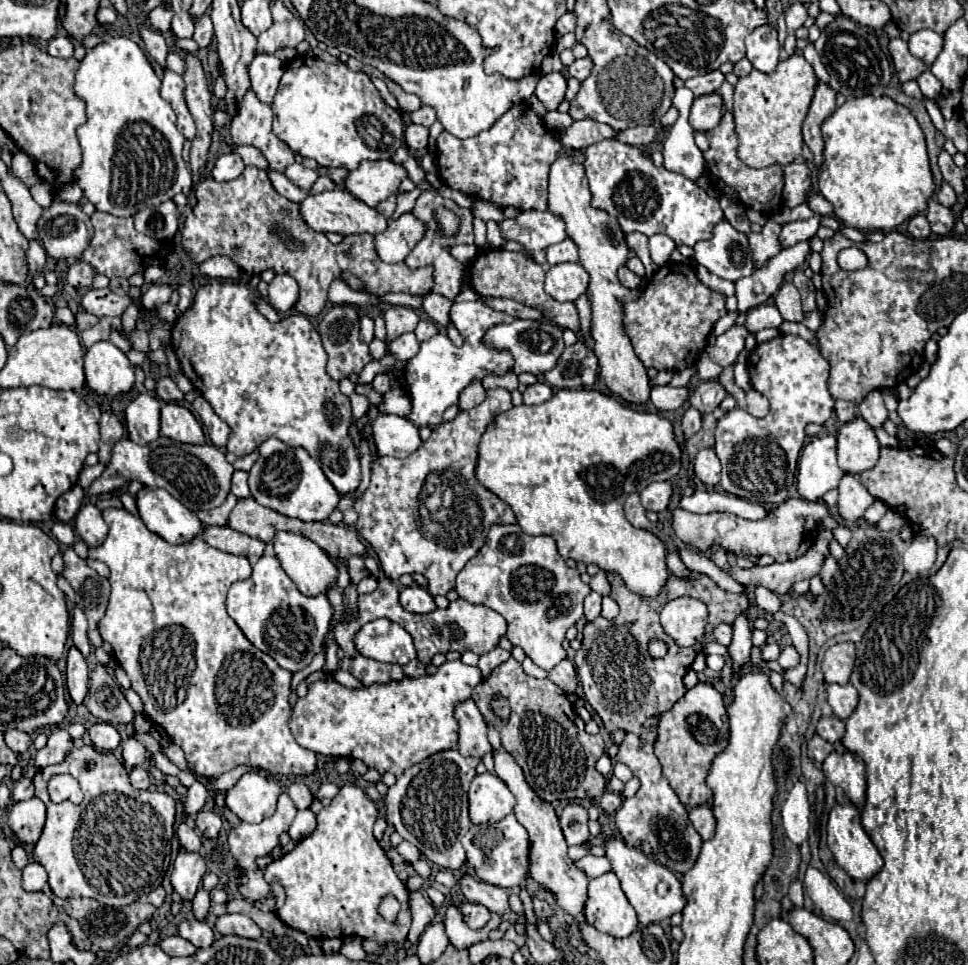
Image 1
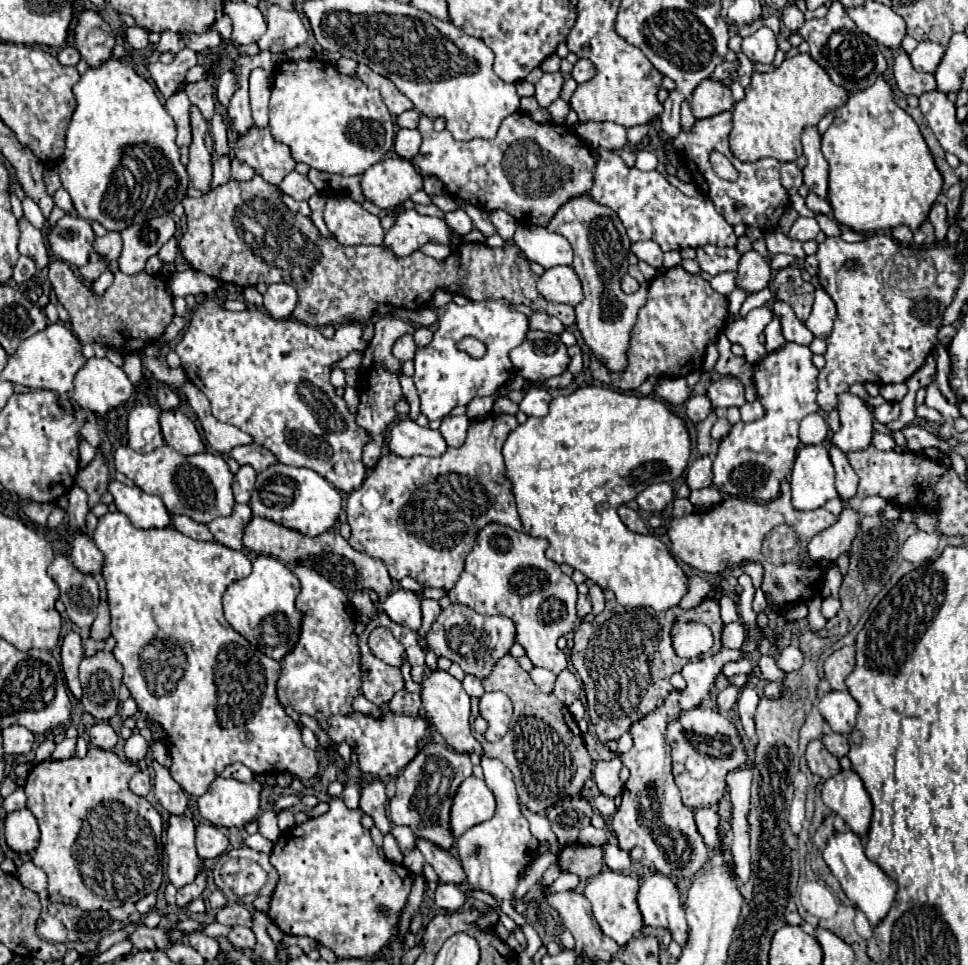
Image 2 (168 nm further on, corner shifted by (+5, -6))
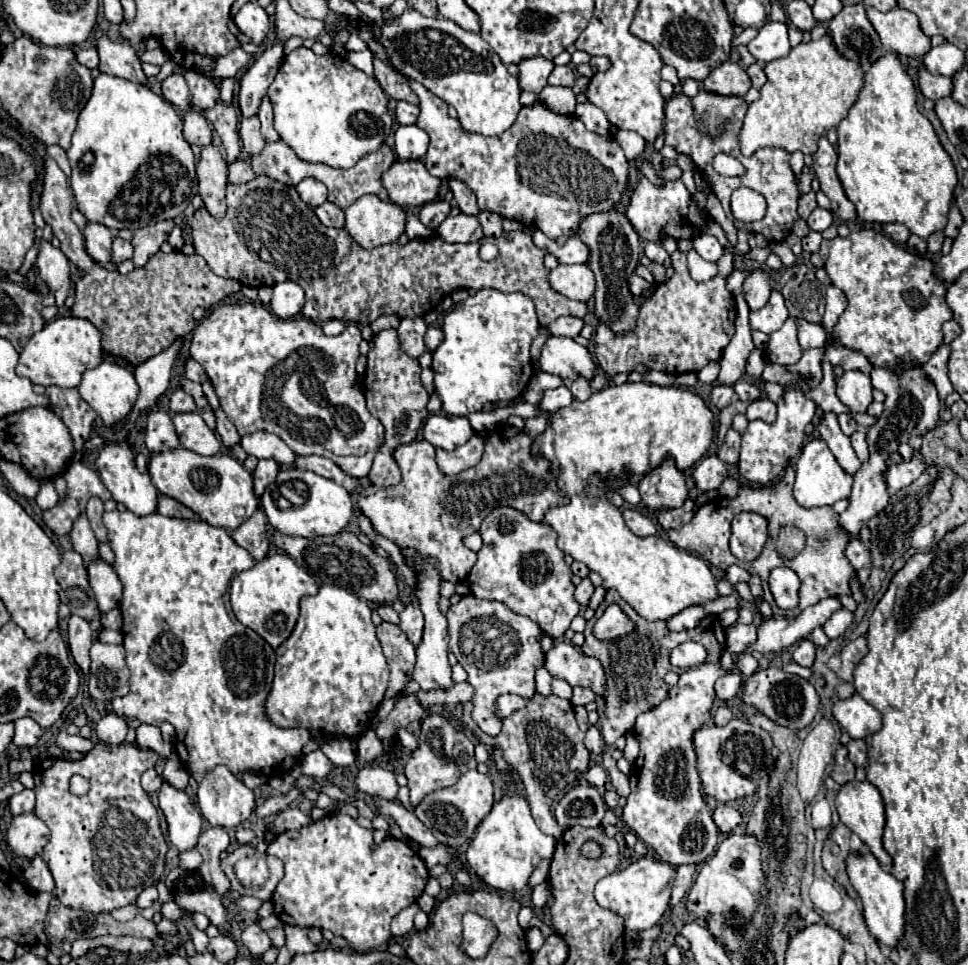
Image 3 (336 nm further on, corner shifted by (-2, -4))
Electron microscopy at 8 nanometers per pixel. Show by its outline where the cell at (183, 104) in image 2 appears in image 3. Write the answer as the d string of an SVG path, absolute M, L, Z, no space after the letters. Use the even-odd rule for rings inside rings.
M189 108L183 114L183 138L189 144L197 144L197 146L205 146L205 144L211 144L213 142L211 126L209 126L209 122L203 116L201 110Z

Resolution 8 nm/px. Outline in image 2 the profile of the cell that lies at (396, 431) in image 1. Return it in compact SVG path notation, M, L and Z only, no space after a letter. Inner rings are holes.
M410 418L390 426L390 452L396 456L442 456L446 448L448 444L440 430L418 426Z

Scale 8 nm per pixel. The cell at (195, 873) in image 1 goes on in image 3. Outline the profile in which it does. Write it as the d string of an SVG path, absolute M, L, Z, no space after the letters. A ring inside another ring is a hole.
M163 784L159 790L159 806L169 824L169 840L179 852L197 848L203 826L201 812L191 804L185 792Z

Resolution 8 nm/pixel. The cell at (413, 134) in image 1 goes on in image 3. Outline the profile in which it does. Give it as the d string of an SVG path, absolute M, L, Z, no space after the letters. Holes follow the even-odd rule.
M399 126L395 132L395 152L401 160L419 160L425 156L429 134L419 126Z

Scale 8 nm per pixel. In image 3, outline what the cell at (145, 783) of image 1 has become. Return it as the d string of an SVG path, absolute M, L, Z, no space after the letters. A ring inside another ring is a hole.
M151 768L151 770L147 770L143 776L141 776L141 784L143 784L143 790L147 792L147 794L153 794L153 792L157 792L159 788L161 788L161 776Z

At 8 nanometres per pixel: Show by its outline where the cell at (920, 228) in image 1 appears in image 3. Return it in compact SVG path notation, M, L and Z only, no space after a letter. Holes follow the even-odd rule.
M883 224L883 232L895 242L895 244L905 244L911 232L903 224Z

